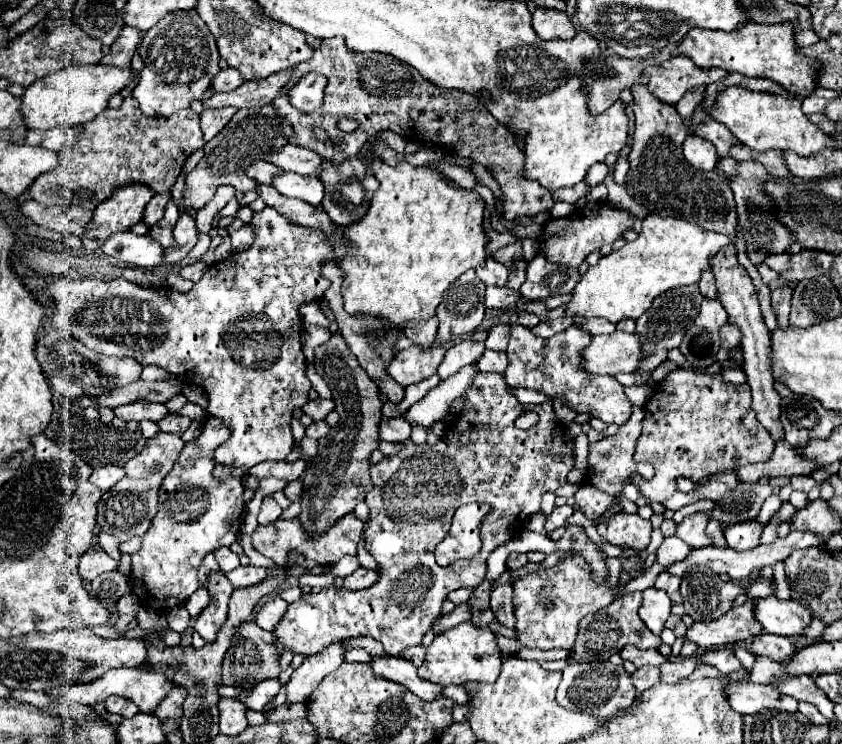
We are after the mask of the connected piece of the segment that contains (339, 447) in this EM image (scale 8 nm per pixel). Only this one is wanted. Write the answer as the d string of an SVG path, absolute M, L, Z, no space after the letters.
M335 333L331 339L315 349L315 369L331 387L333 399L337 403L339 423L319 439L319 451L309 461L303 477L303 497L301 497L301 523L313 535L327 531L343 515L351 513L357 503L373 489L369 479L369 453L377 449L379 443L379 421L381 421L381 399L379 387L369 379L367 371L361 369L355 355L349 351L345 339Z

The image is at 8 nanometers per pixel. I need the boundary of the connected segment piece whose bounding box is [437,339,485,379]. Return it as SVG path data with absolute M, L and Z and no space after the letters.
M463 339L461 343L451 345L445 353L445 359L443 359L441 367L437 369L439 377L447 379L449 375L457 373L461 367L477 363L477 359L483 355L483 351L485 351L485 345L477 343L473 339Z

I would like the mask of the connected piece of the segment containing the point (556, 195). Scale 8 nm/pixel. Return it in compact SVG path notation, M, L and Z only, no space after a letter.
M581 181L575 187L565 187L559 191L553 191L553 201L567 201L567 203L575 205L585 195L585 191L587 191L587 185Z

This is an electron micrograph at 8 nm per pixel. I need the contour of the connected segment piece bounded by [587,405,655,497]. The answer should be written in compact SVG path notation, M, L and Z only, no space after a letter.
M633 405L633 413L627 419L627 422L621 427L613 437L605 437L597 443L589 445L589 483L595 485L597 489L609 493L611 497L619 497L623 491L625 481L631 477L631 473L637 469L646 469L646 478L650 479L655 473L655 469L651 464L637 464L633 461L633 451L635 451L635 443L641 435L641 421L643 421L643 407L635 407Z

